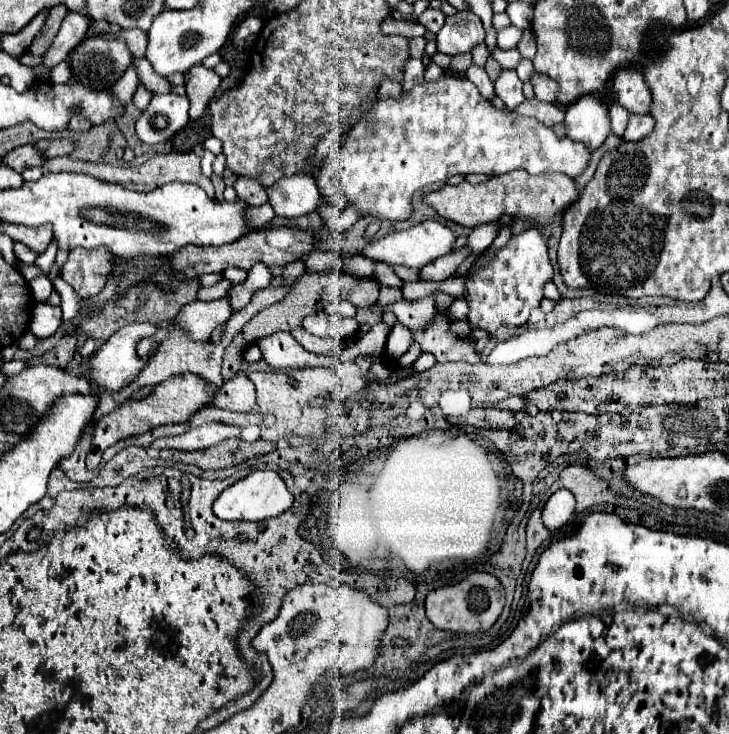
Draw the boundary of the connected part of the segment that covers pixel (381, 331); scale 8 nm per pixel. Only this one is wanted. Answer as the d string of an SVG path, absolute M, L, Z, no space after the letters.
M383 321L373 325L367 335L363 335L355 345L351 345L349 349L345 349L339 355L341 361L353 361L359 355L375 355L375 357L379 357L385 351L389 331L391 331L391 327L387 323L383 323Z

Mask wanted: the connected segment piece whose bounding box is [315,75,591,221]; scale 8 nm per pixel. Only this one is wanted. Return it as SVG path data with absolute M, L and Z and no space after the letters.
M445 75L435 83L417 85L409 93L401 93L401 99L385 99L377 103L367 119L359 121L351 133L345 137L341 149L325 159L325 167L319 169L315 181L321 195L331 203L335 197L343 195L351 205L361 209L361 217L373 215L375 219L387 221L407 221L411 217L413 195L419 193L429 183L447 181L453 175L483 173L483 175L503 175L513 169L525 169L531 175L557 171L569 177L577 177L589 165L591 151L569 137L557 139L557 135L543 123L519 117L511 111L495 109L485 101L479 89L465 77Z

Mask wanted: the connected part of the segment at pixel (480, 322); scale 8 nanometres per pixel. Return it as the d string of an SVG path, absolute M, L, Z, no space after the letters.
M531 227L523 233L511 235L511 239L507 241L505 247L495 249L495 257L485 263L485 265L471 265L471 271L465 273L465 301L469 303L469 313L467 313L467 323L471 329L483 329L487 333L495 333L499 327L521 327L529 321L529 315L533 309L537 309L541 305L541 301L545 299L543 287L545 283L549 283L553 279L553 265L549 261L547 255L547 243L543 233L537 227Z

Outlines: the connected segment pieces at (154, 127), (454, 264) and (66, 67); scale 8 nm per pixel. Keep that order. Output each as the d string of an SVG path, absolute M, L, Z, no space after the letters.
M153 95L137 121L137 137L149 145L167 141L175 131L187 125L187 107L189 99L185 95Z
M463 245L457 251L451 251L449 255L443 255L441 259L435 259L433 263L425 265L419 271L421 281L445 281L457 273L457 267L471 255L469 245Z
M61 61L53 67L53 73L51 73L51 81L53 83L75 83L73 79L73 71L71 71L71 65L67 61Z

